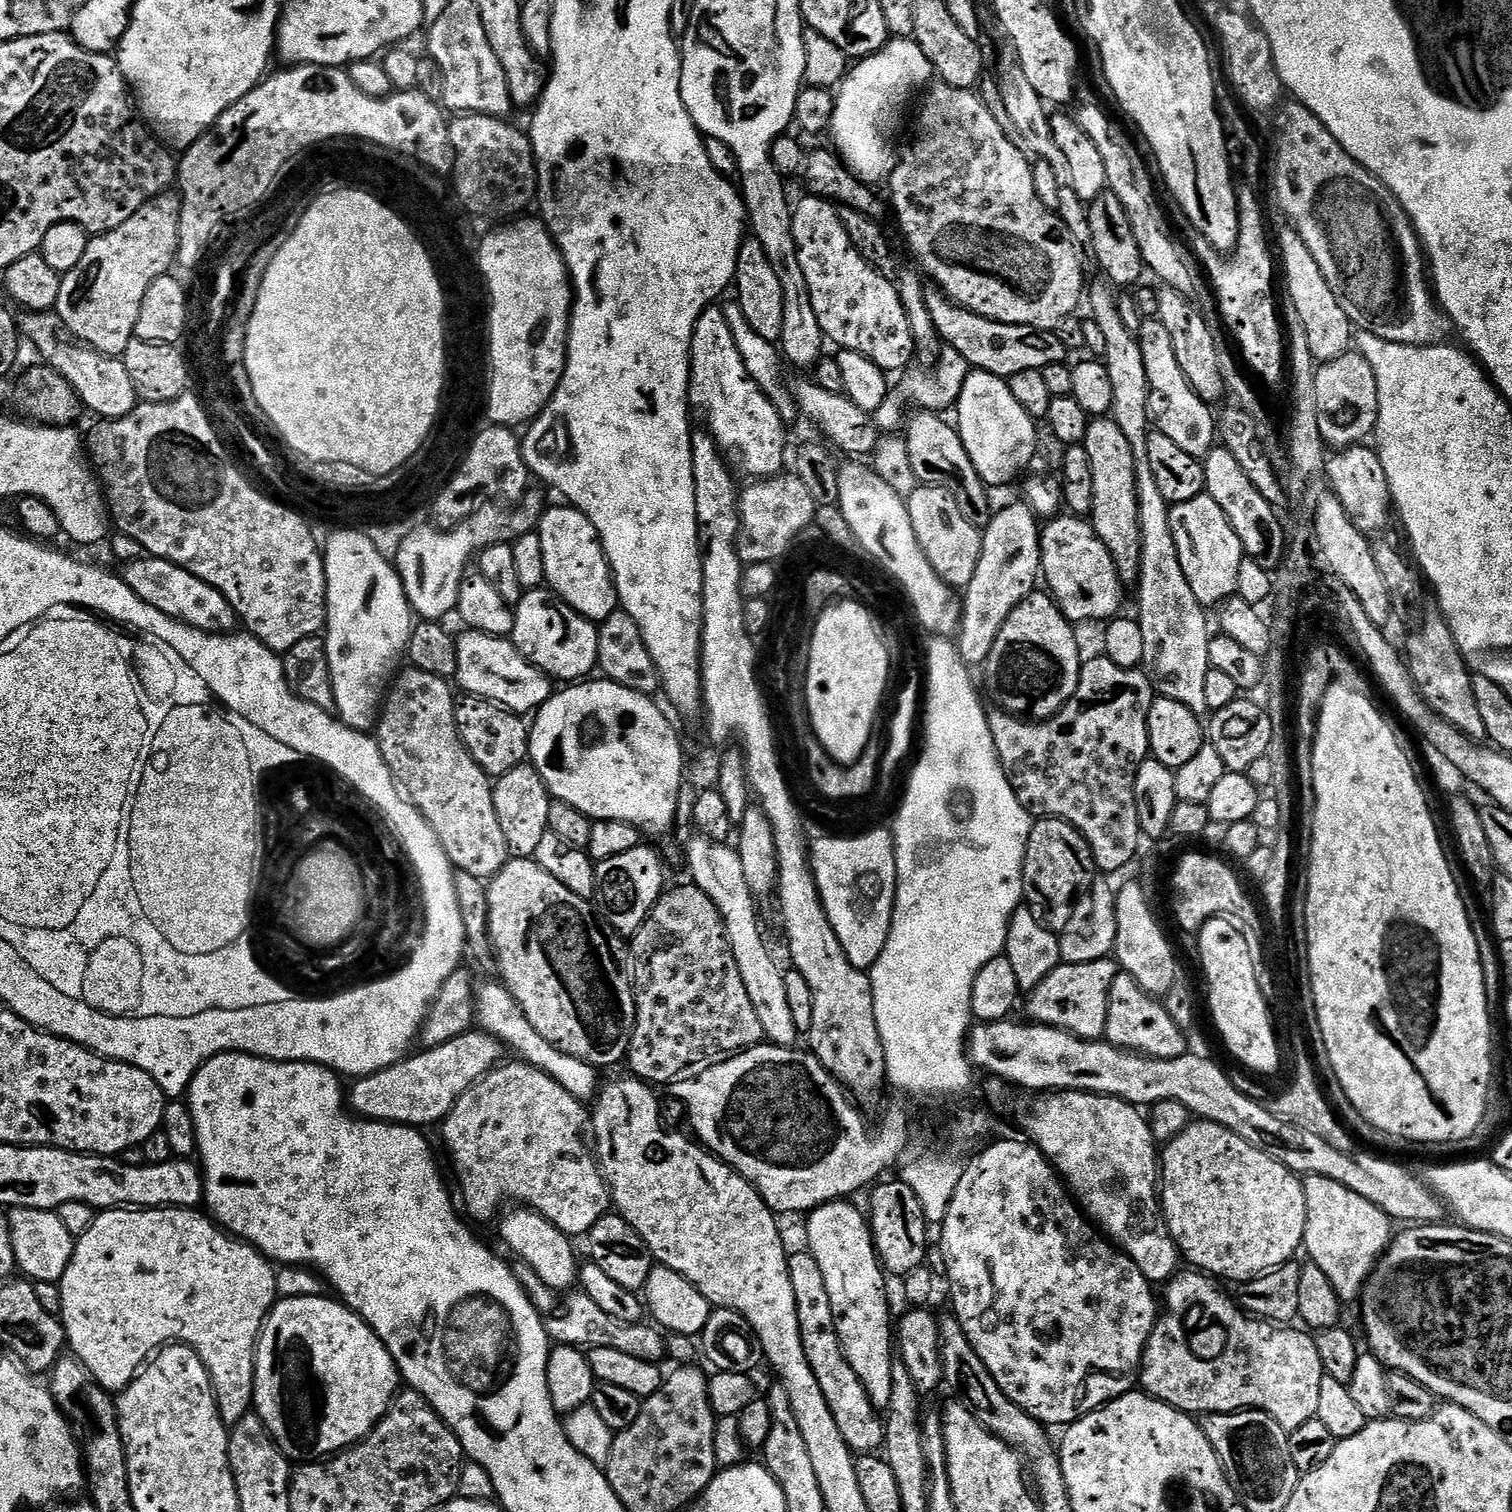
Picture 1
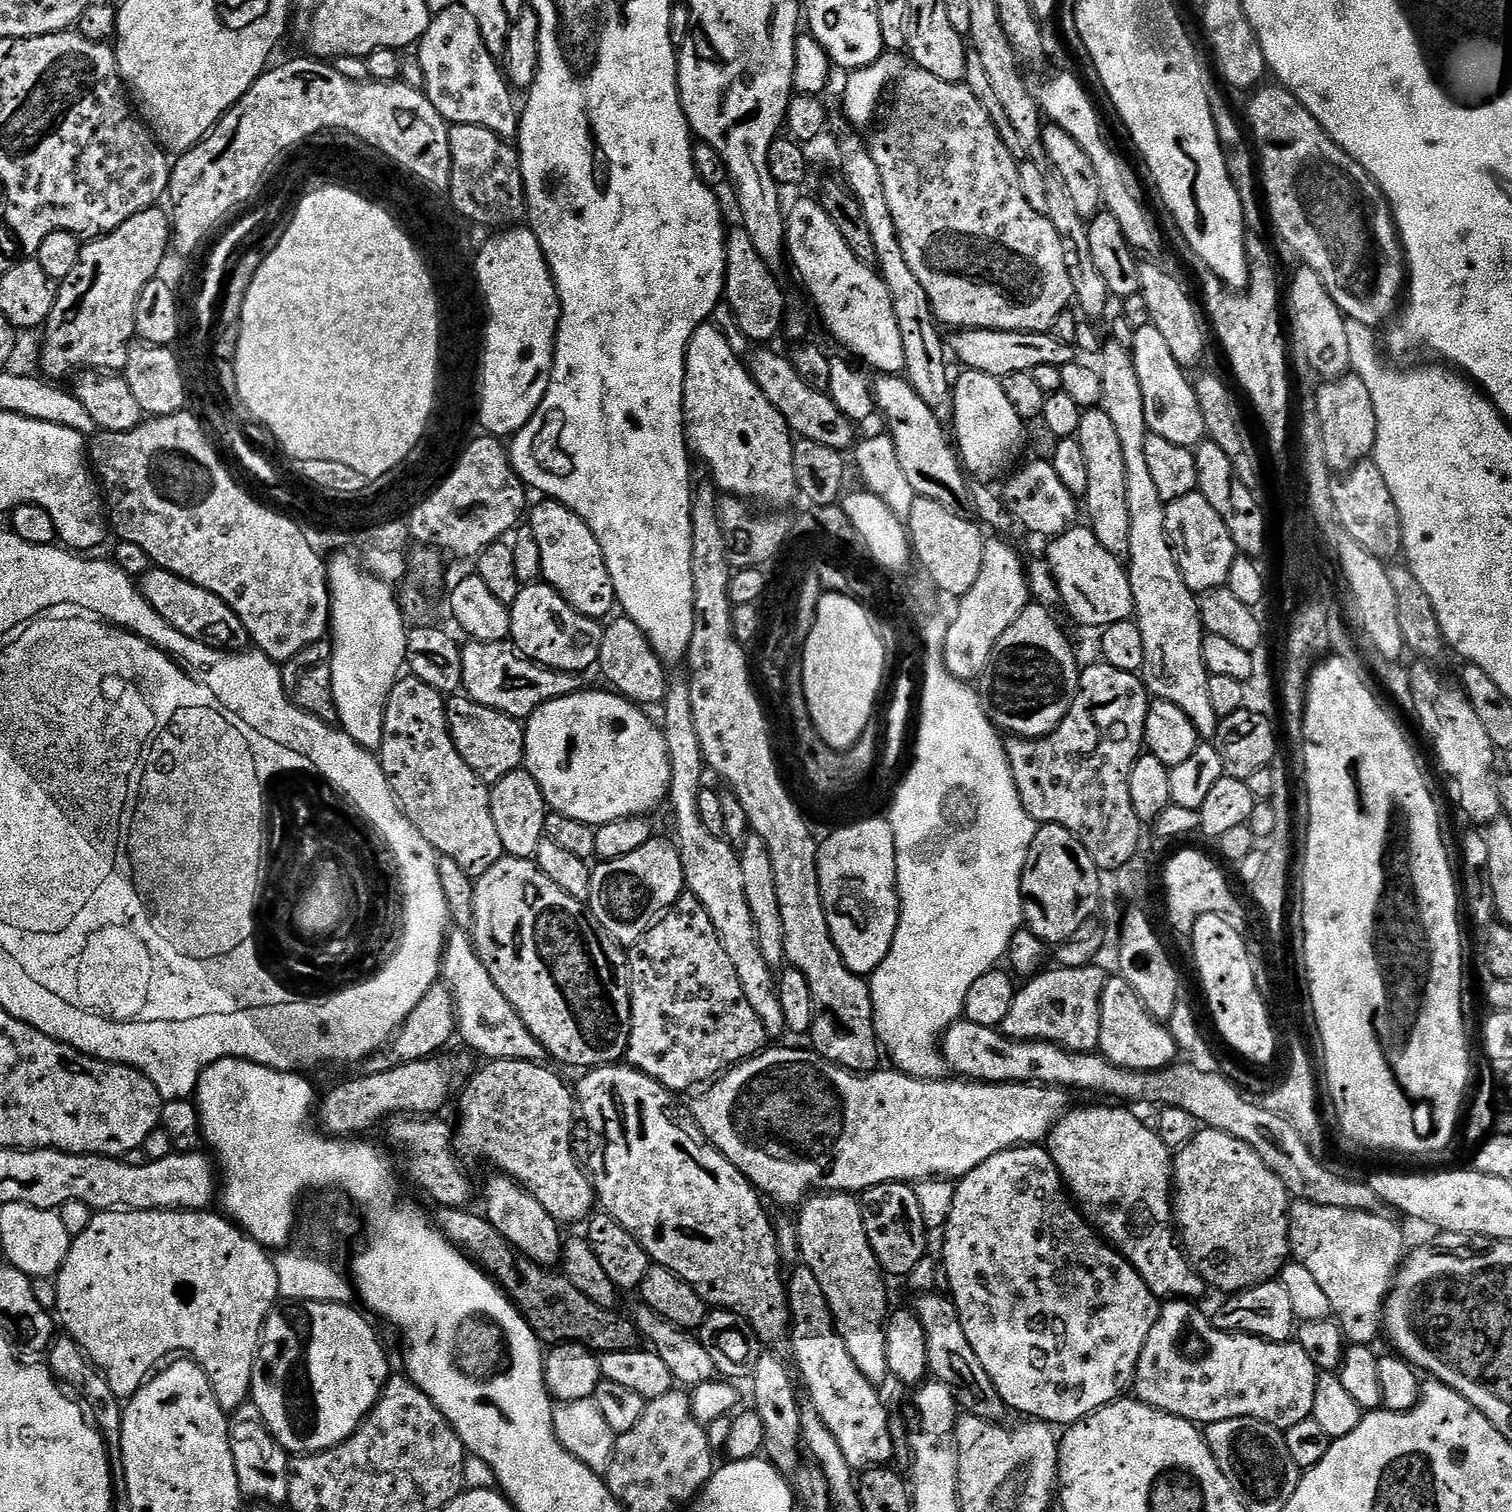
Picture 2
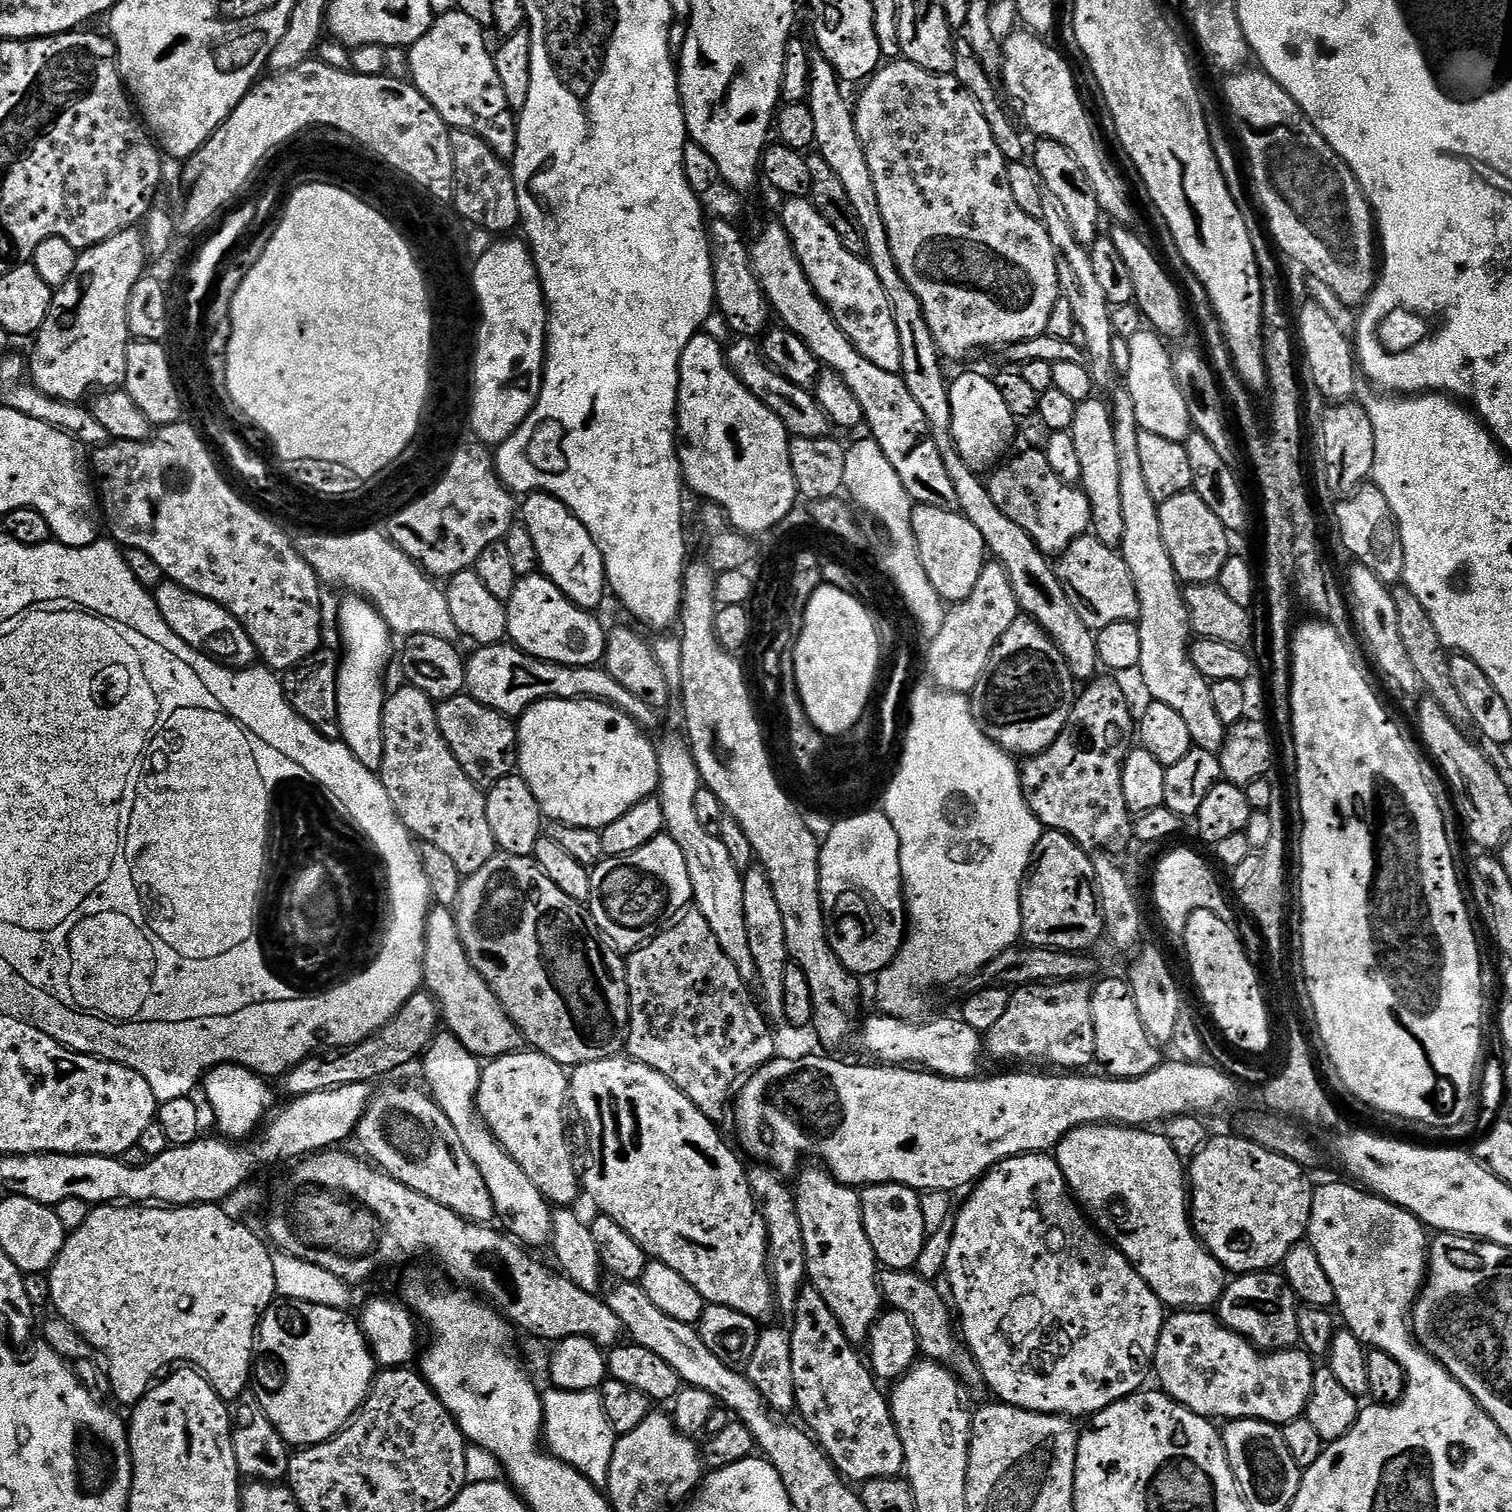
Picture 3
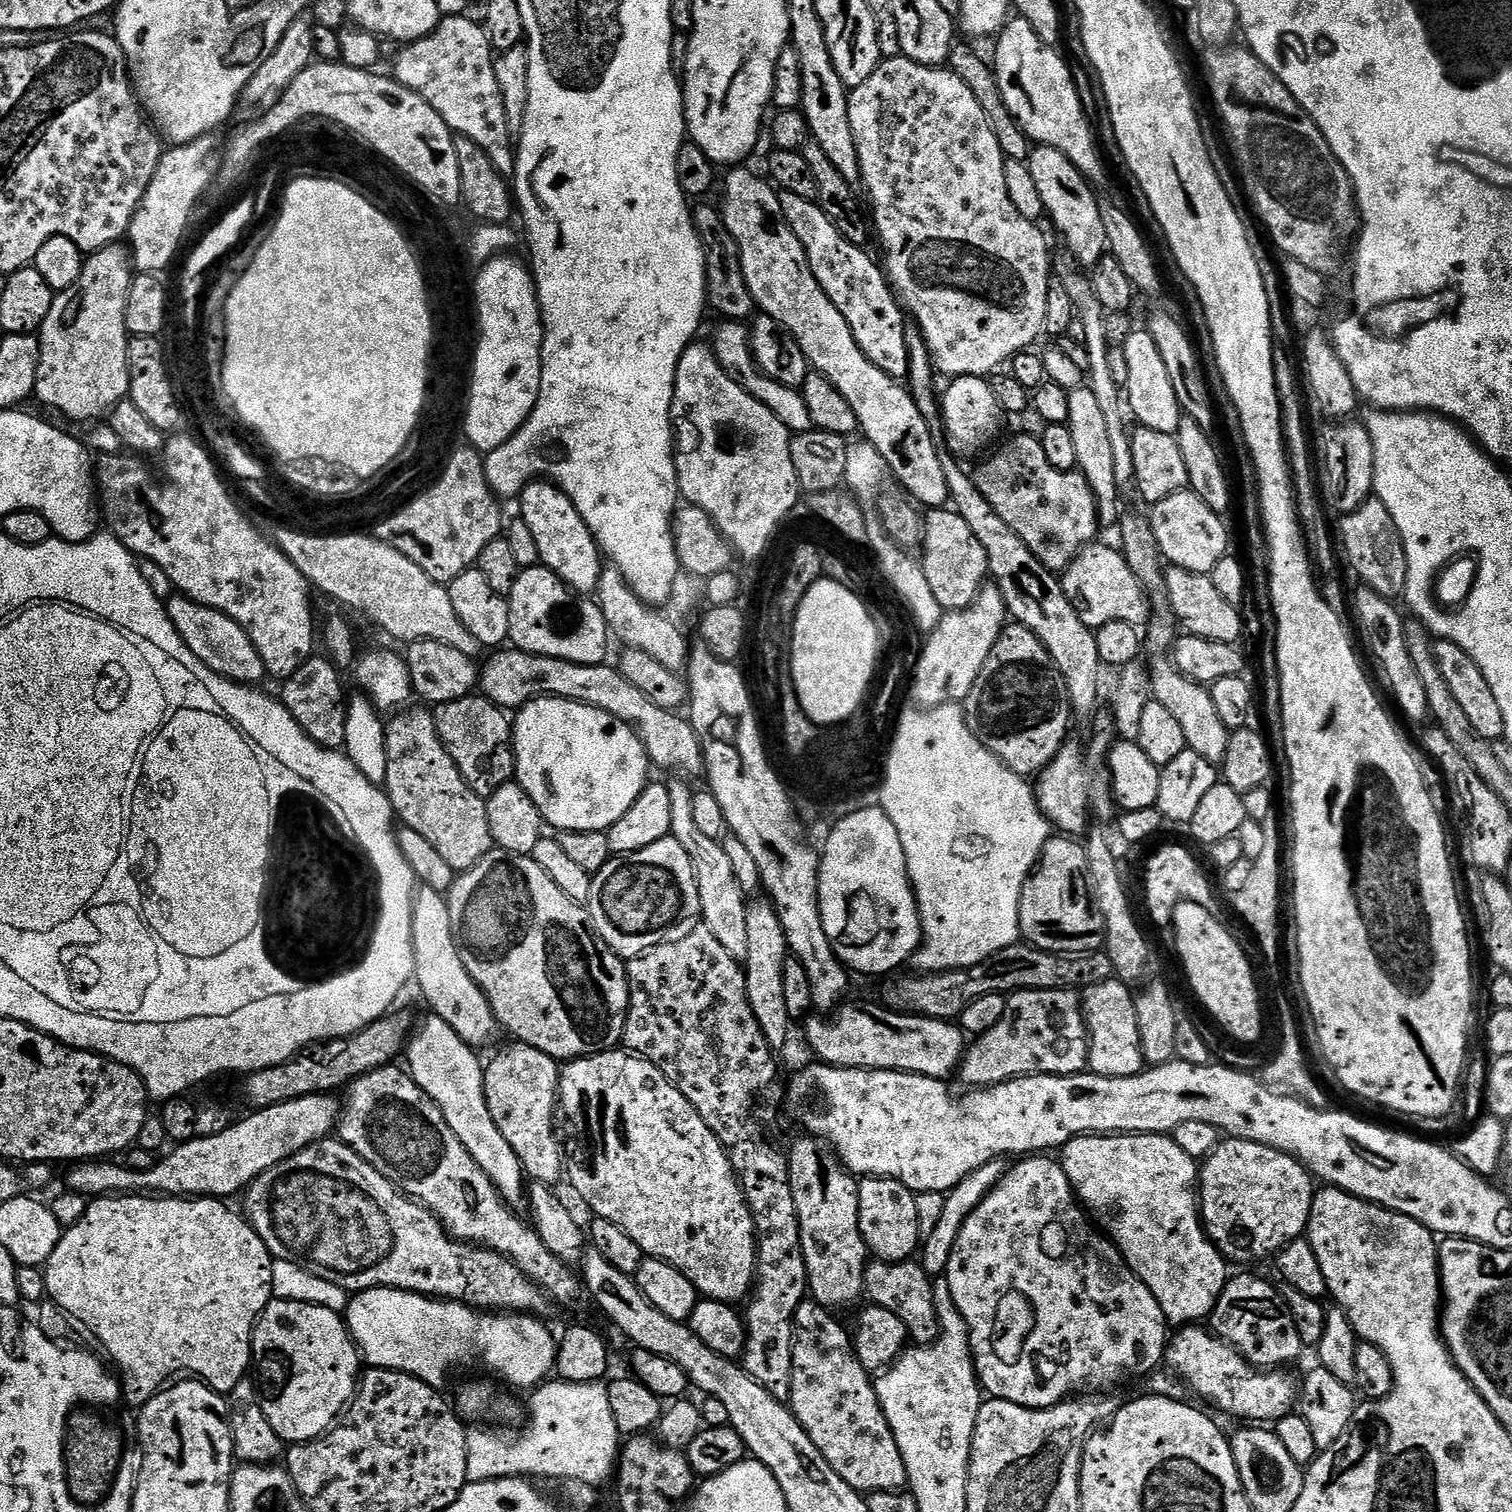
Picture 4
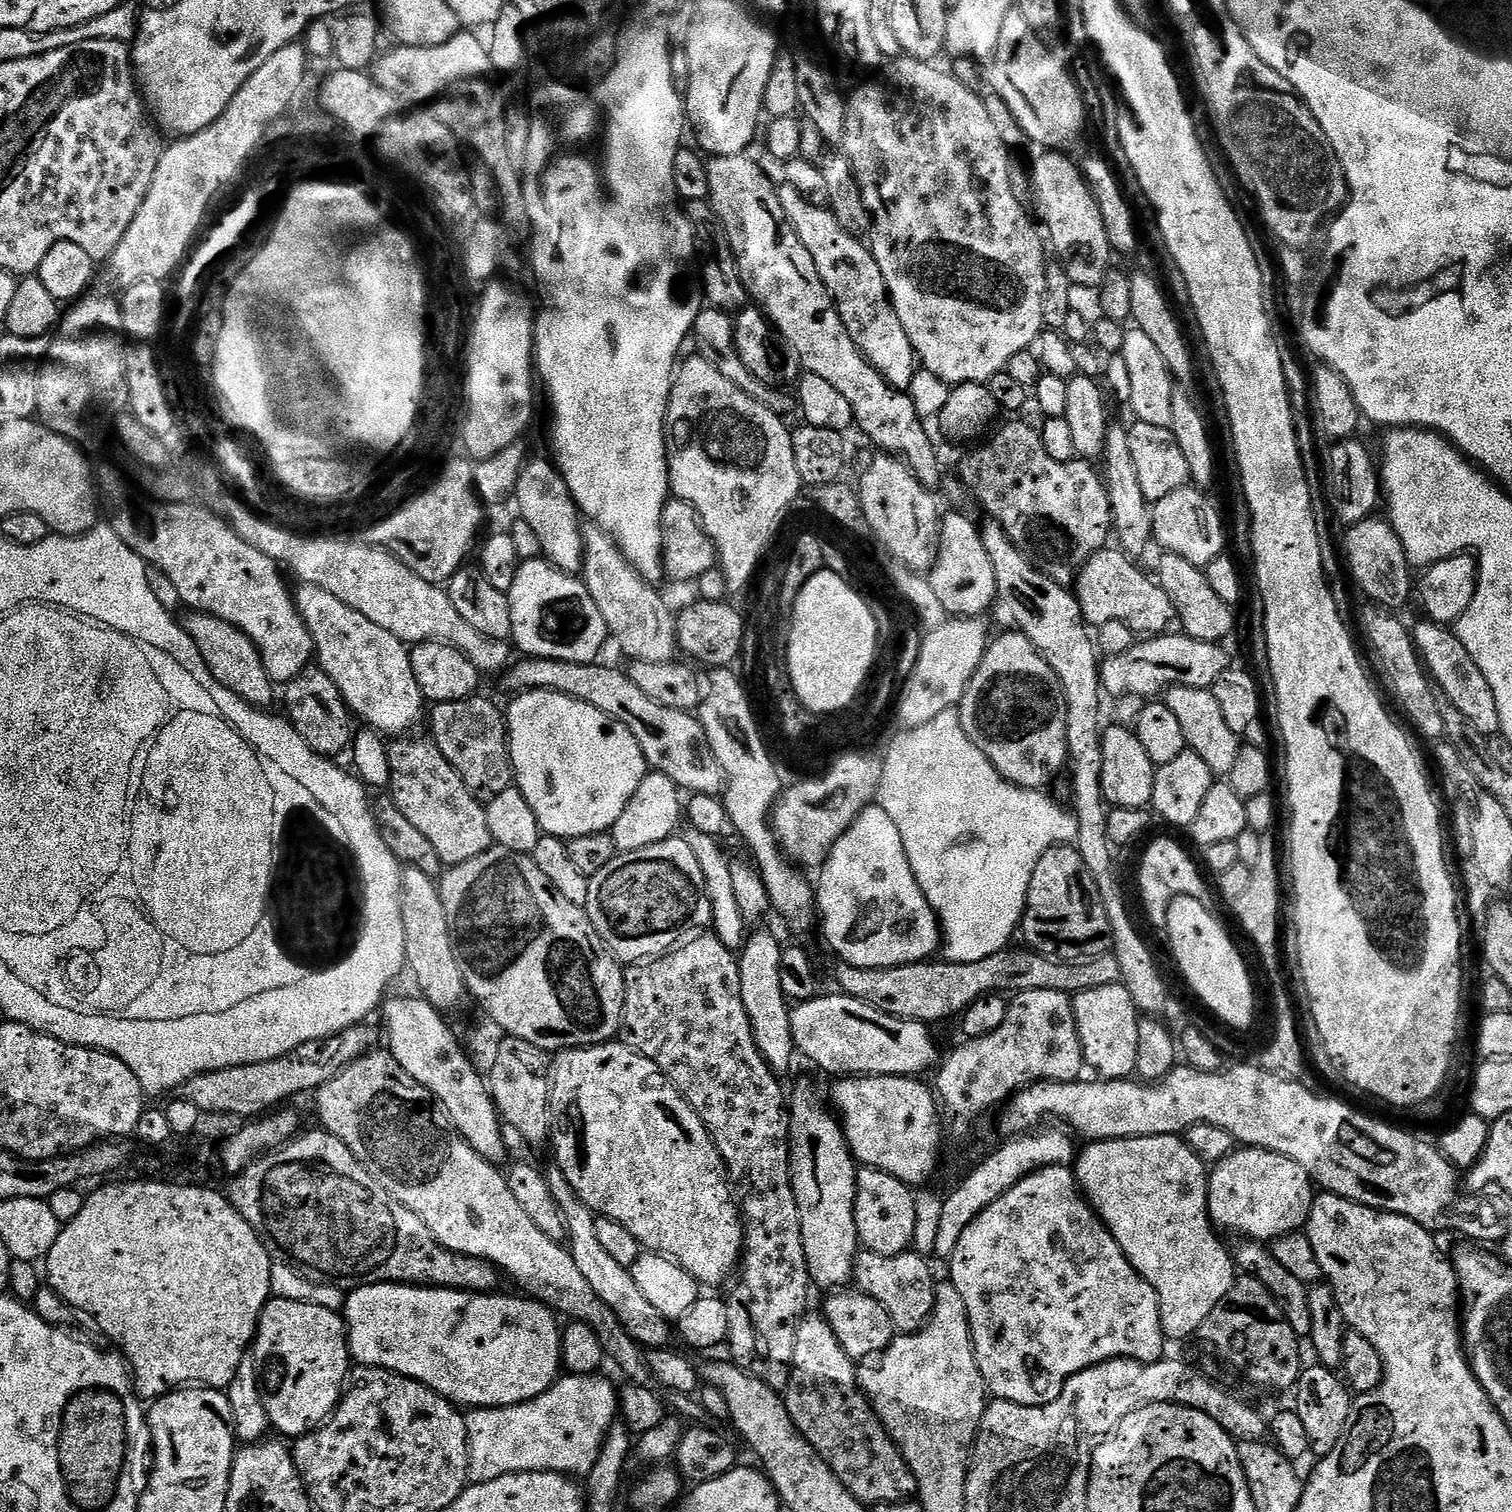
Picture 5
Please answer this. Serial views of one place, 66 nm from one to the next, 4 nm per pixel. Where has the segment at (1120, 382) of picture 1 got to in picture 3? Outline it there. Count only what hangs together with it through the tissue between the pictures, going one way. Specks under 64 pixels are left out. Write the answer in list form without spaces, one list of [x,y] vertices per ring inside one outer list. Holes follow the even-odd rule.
[[[1120,390],[1110,400],[1114,422],[1114,446],[1118,450],[1118,479],[1122,493],[1122,538],[1119,551],[1130,570],[1134,582],[1136,601],[1140,607],[1138,623],[1142,634],[1142,658],[1138,675],[1144,679],[1144,688],[1152,700],[1173,708],[1186,721],[1190,738],[1195,747],[1219,753],[1224,744],[1226,726],[1218,714],[1214,714],[1214,702],[1210,699],[1211,683],[1194,666],[1190,645],[1194,633],[1190,626],[1190,614],[1186,610],[1182,581],[1170,562],[1170,554],[1162,542],[1160,504],[1146,486],[1146,474],[1142,474],[1142,454],[1138,454],[1138,434],[1142,431],[1134,402],[1127,390]]]

